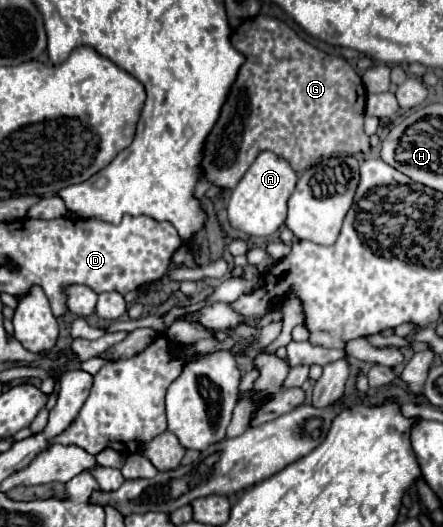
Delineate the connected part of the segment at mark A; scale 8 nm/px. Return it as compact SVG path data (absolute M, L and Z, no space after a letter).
M262 151L256 157L256 161L248 167L240 183L234 187L234 191L230 193L230 201L226 207L230 225L238 231L244 231L246 235L256 235L256 237L272 235L286 221L286 201L292 195L296 181L298 175L294 173L288 161L284 161L272 151Z

